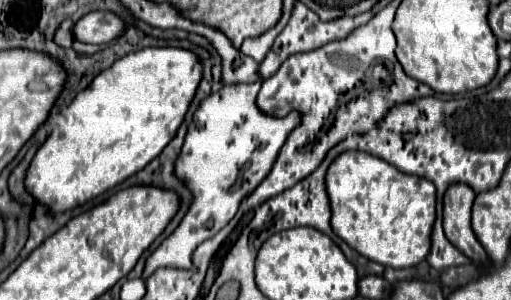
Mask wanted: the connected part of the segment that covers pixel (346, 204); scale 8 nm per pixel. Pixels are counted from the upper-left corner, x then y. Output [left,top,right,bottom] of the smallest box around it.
[325,150,437,268]

